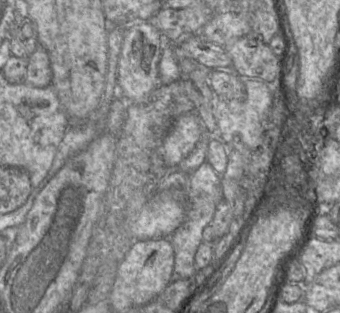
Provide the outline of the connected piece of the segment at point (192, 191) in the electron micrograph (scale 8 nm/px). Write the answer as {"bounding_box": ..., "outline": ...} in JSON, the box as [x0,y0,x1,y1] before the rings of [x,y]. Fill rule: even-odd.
{"bounding_box":[169,162,223,282],"outline":[[[204,162],[189,177],[185,190],[187,217],[185,221],[169,237],[174,248],[174,266],[171,282],[190,279],[197,273],[195,254],[202,243],[202,233],[214,217],[217,205],[223,199],[221,176],[218,175],[208,162]]]}

